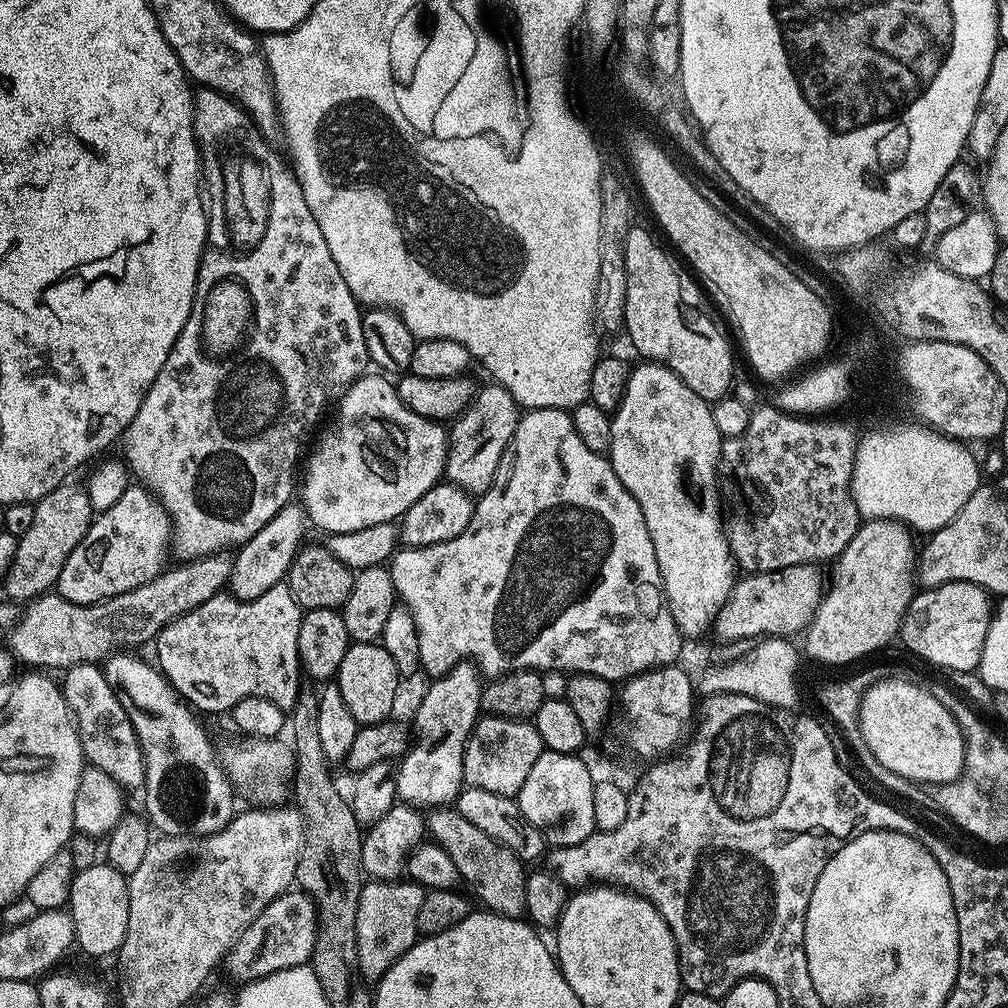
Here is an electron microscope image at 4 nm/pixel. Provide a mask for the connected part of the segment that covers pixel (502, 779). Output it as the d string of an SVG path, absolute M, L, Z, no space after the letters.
M484 714L468 736L464 751L464 783L469 788L490 790L490 794L519 797L534 762L546 751L535 723L524 718Z

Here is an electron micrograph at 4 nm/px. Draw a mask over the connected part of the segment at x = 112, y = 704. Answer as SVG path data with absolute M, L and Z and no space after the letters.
M79 664L67 669L63 676L62 691L72 719L76 721L76 733L80 736L85 761L91 767L110 774L121 789L143 789L144 756L140 753L140 743L126 710L122 710L122 702L118 702L116 692L106 682L103 667Z

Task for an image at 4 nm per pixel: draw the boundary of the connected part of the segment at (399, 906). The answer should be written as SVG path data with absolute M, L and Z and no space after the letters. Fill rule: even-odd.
M369 879L360 889L357 904L356 967L361 981L378 982L409 952L418 939L418 909L422 907L425 889L407 879ZM408 883L408 884L407 884ZM362 978L362 979L361 979Z

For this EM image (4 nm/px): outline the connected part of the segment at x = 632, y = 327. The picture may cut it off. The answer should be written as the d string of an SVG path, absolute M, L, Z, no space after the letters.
M629 227L624 238L626 288L623 331L648 362L663 364L694 394L715 402L729 395L732 384L732 348L720 328L704 312L684 301L684 288L672 260L644 228Z

